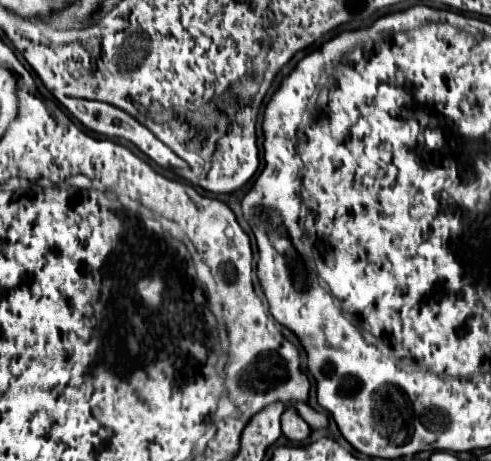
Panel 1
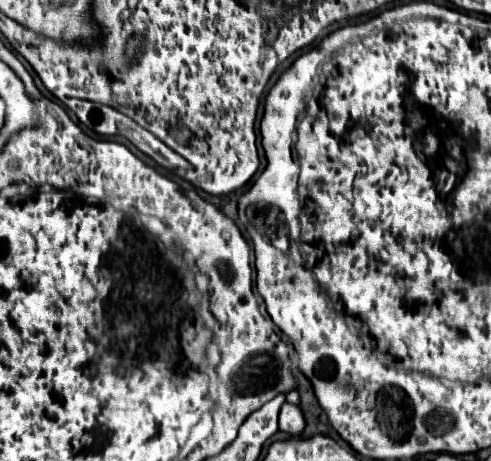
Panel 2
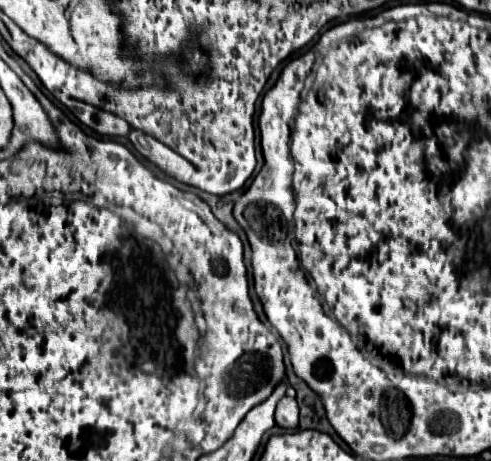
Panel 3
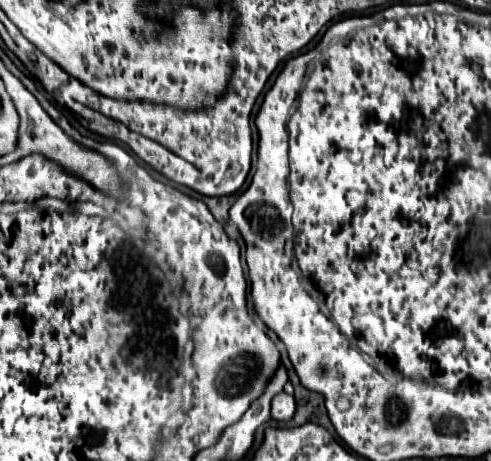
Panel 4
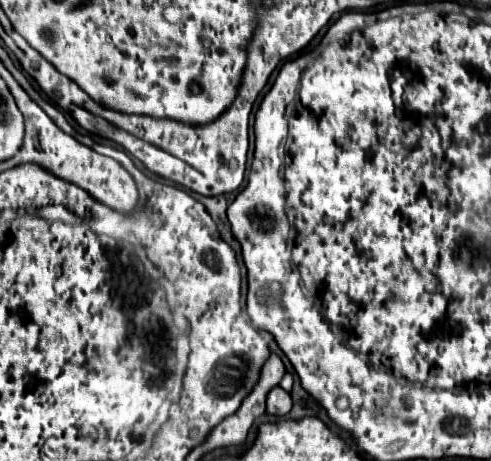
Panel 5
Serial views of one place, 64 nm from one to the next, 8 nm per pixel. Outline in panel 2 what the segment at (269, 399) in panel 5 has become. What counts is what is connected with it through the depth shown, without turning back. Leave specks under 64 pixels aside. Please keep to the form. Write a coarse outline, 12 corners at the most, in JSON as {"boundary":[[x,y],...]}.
{"boundary":[[284,402],[278,416],[278,426],[290,436],[304,430],[302,410]]}

